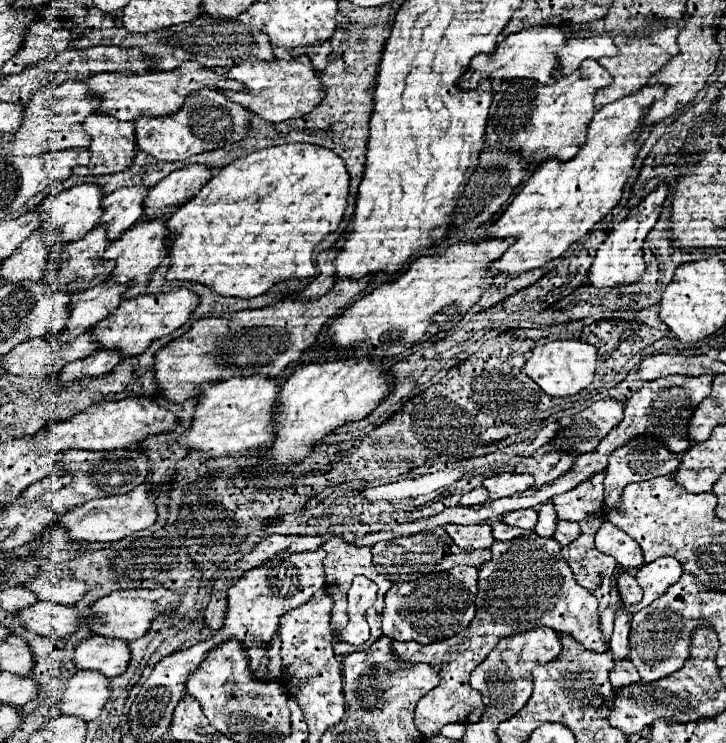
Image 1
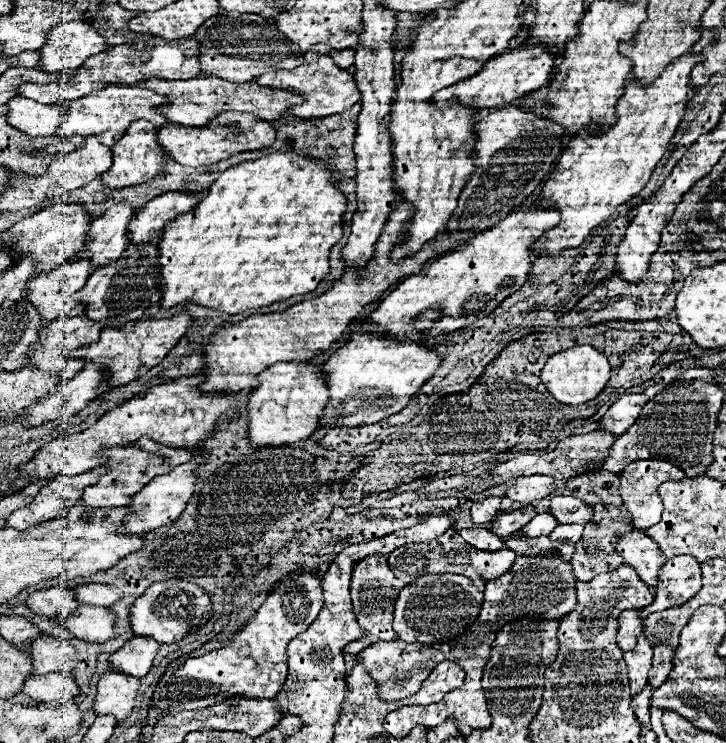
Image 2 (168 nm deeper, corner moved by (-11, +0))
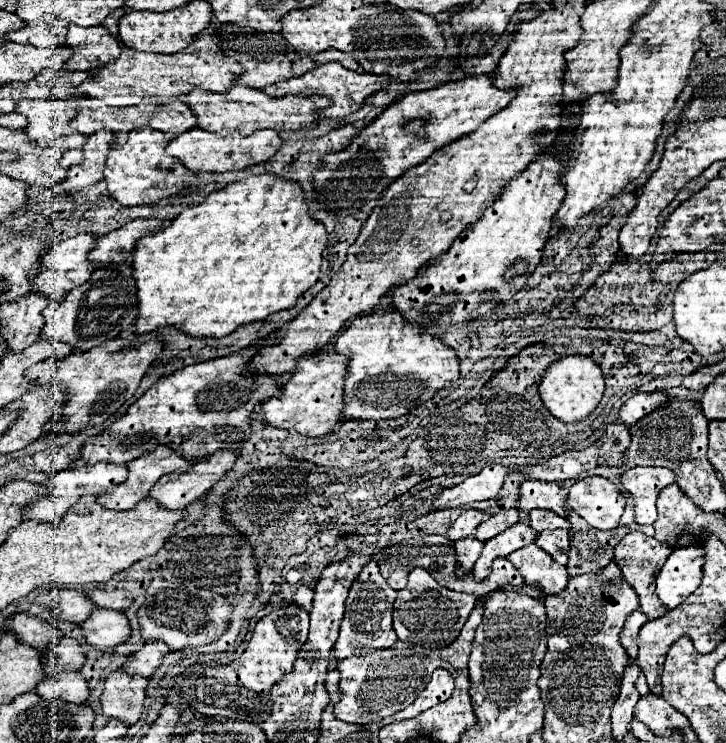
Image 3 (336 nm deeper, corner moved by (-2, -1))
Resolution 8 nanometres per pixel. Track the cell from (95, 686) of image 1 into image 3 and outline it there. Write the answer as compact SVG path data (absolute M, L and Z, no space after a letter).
M122 670L112 672L106 678L104 692L100 696L102 714L108 718L118 718L126 724L136 724L142 716L146 698L148 678L130 676Z

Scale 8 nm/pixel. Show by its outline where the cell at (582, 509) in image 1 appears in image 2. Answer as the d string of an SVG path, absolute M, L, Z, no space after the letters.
M551 497L549 499L549 511L559 523L589 523L591 519L591 507L587 507L581 501L575 501L575 497Z

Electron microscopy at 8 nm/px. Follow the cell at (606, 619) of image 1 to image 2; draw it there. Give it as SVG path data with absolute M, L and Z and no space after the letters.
M677 555L659 571L659 585L655 587L655 601L639 613L647 617L653 611L679 607L701 589L701 567L691 555Z

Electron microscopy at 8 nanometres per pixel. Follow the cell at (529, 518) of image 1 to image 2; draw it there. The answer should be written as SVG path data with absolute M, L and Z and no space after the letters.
M525 505L525 507L517 509L517 511L509 511L509 513L497 515L497 517L493 519L493 523L491 523L491 531L493 531L495 535L499 535L501 539L505 539L507 535L523 529L535 515L537 515L537 513L535 513L535 509L533 509L531 505Z

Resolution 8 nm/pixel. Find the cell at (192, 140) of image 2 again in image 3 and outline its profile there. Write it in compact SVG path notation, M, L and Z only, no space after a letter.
M194 128L194 130L182 132L174 140L170 140L170 150L166 150L166 152L170 156L182 160L182 164L194 172L226 172L226 170L240 170L240 168L248 168L248 166L270 160L276 154L276 150L280 148L280 144L282 144L282 140L280 140L278 132L274 132L274 130L258 130L250 136L242 136L240 132L234 132L234 136L212 138L212 134L206 134L204 130Z

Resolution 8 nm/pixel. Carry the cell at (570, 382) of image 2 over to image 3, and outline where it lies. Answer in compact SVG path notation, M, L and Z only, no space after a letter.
M580 354L564 356L554 364L550 364L550 368L546 368L538 392L546 408L556 418L560 418L562 422L578 422L586 418L600 402L604 394L604 376L600 372L600 366L590 356L580 356Z

